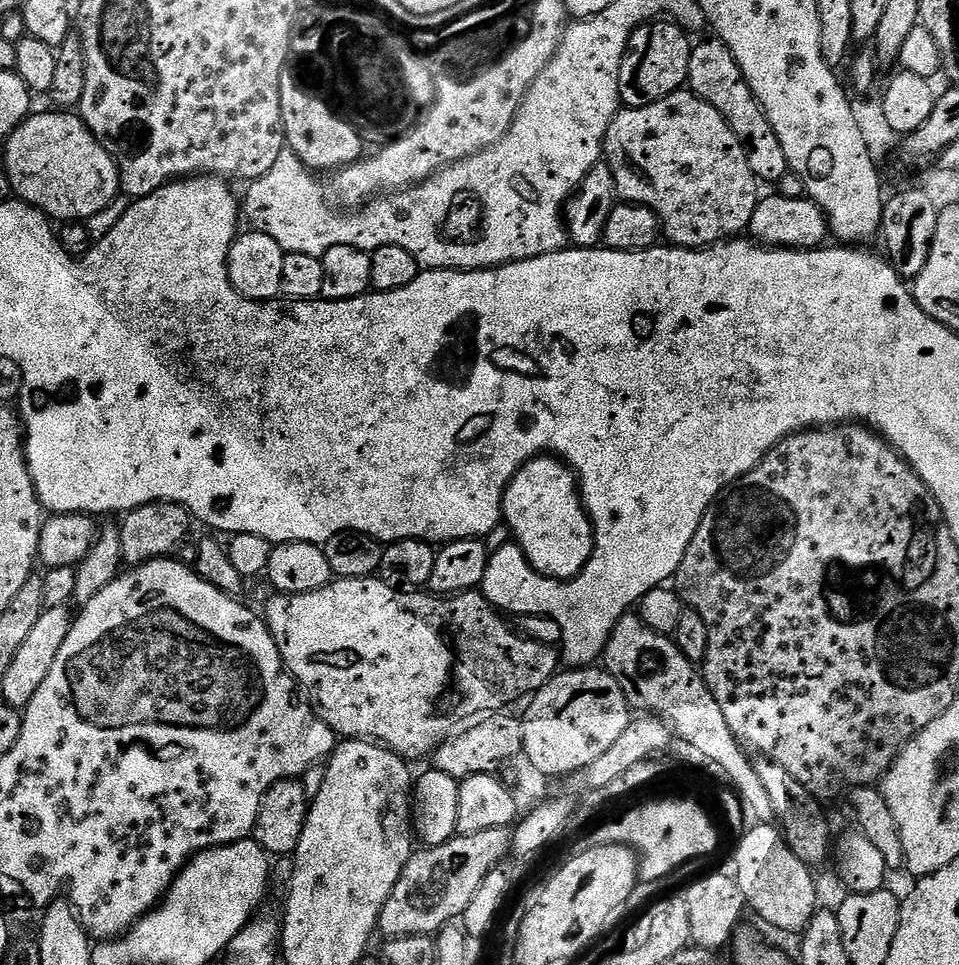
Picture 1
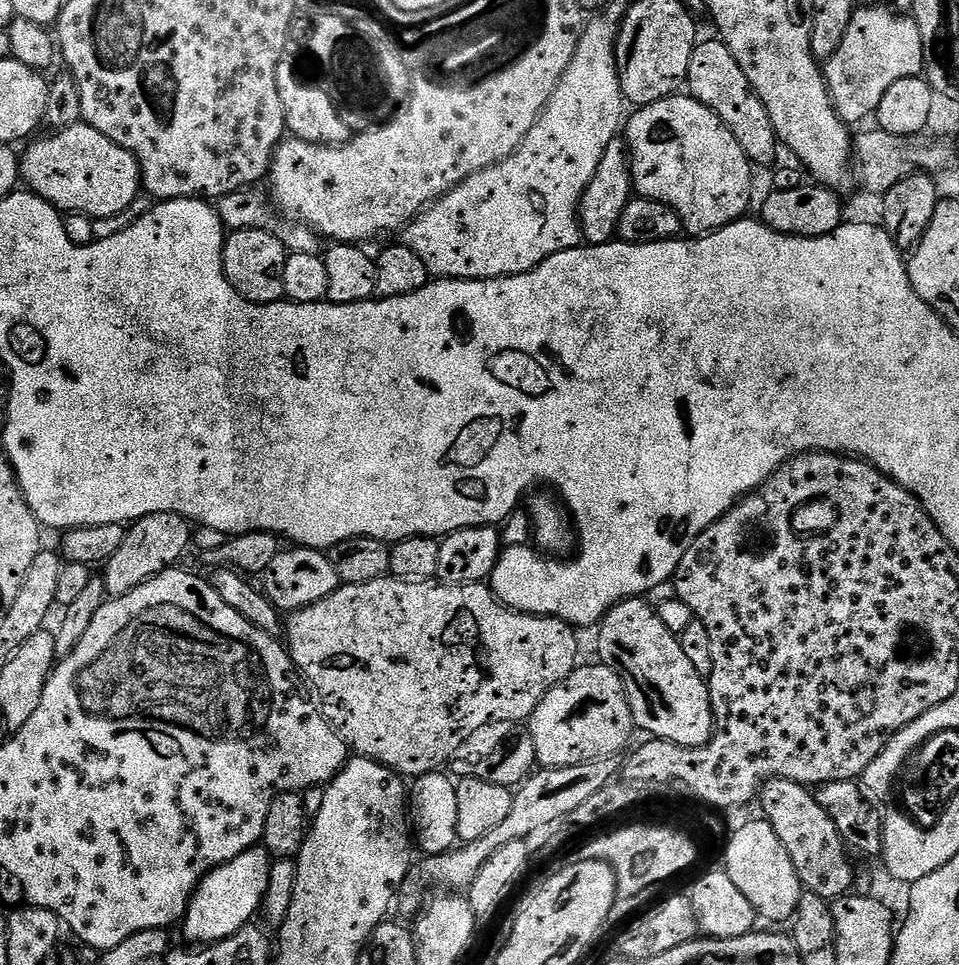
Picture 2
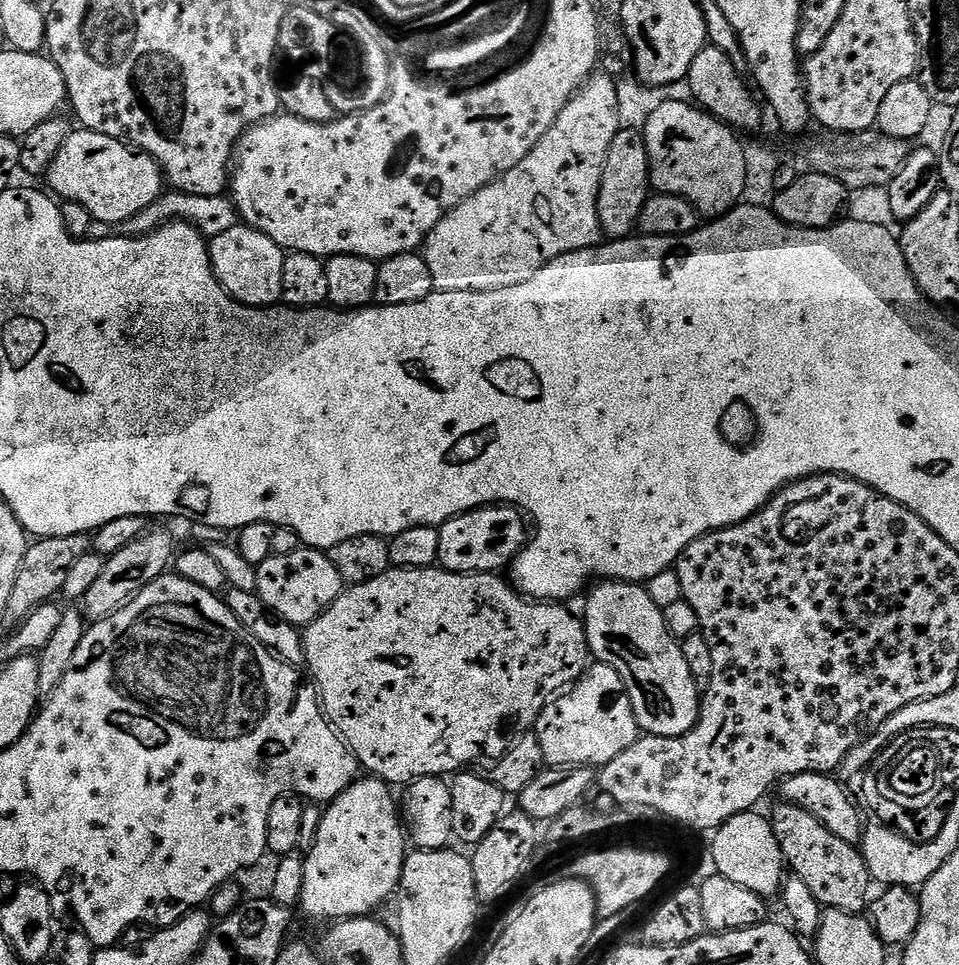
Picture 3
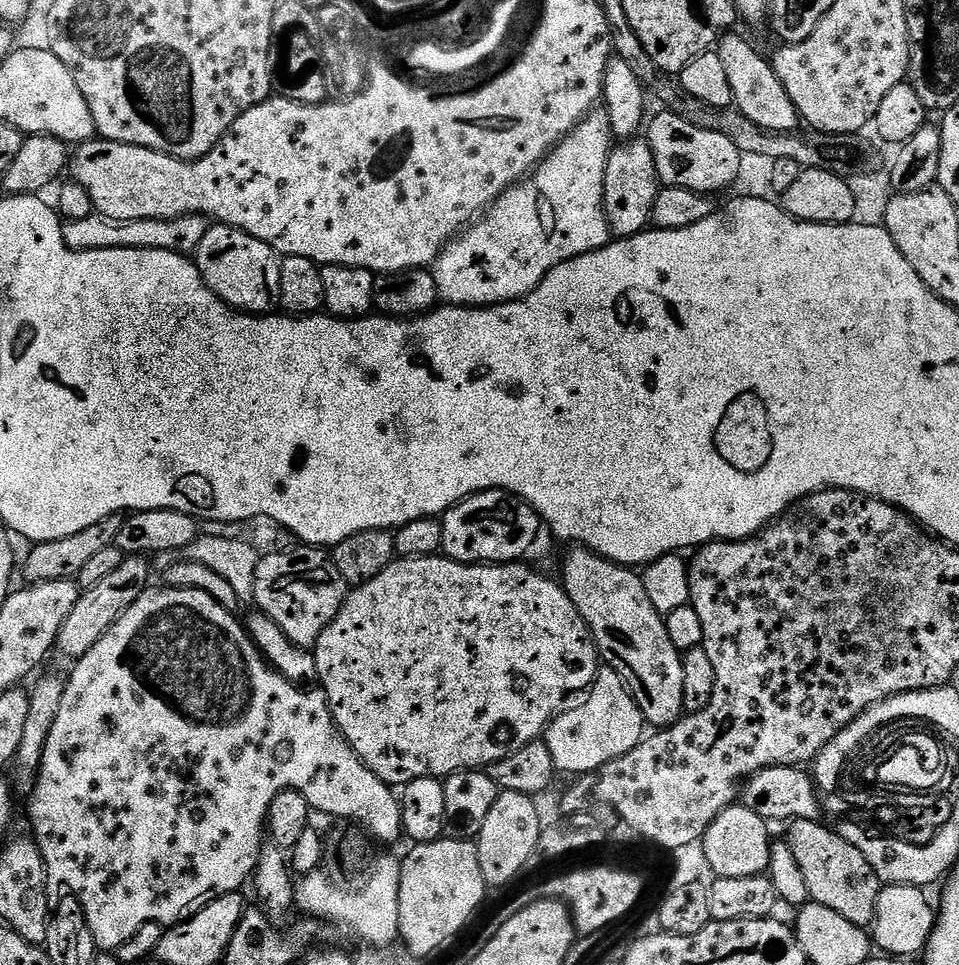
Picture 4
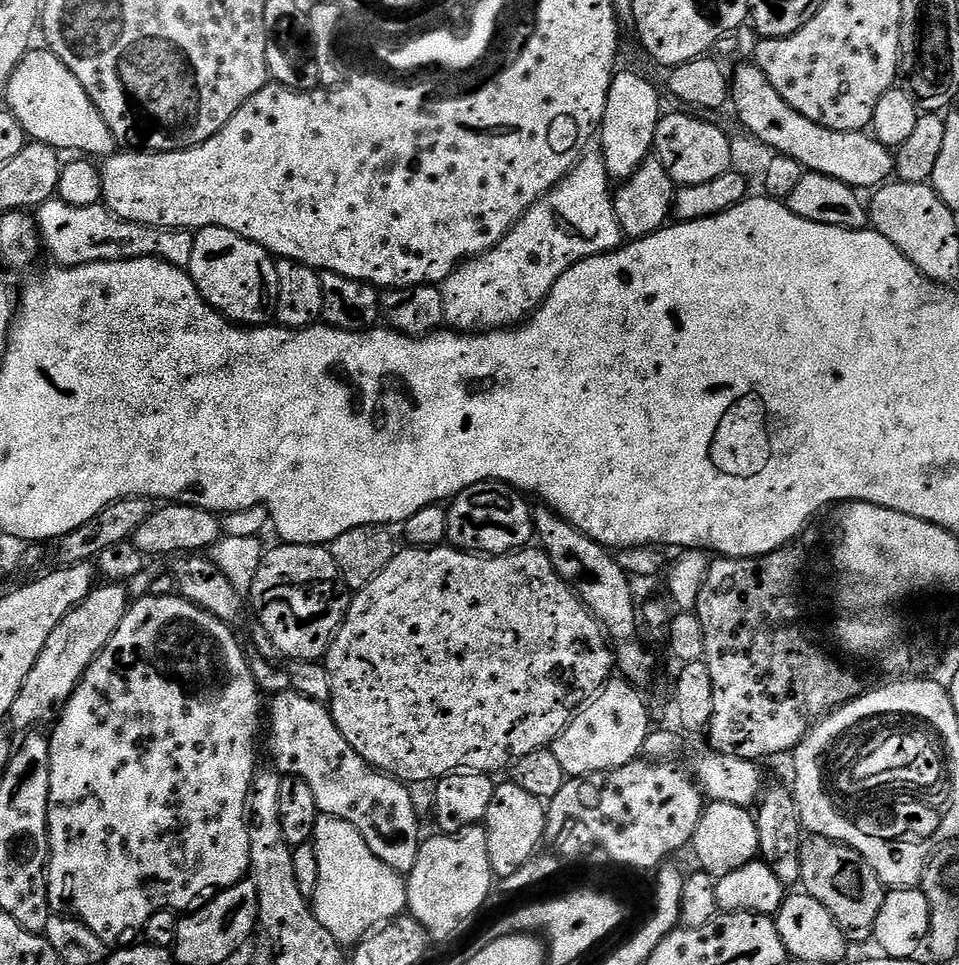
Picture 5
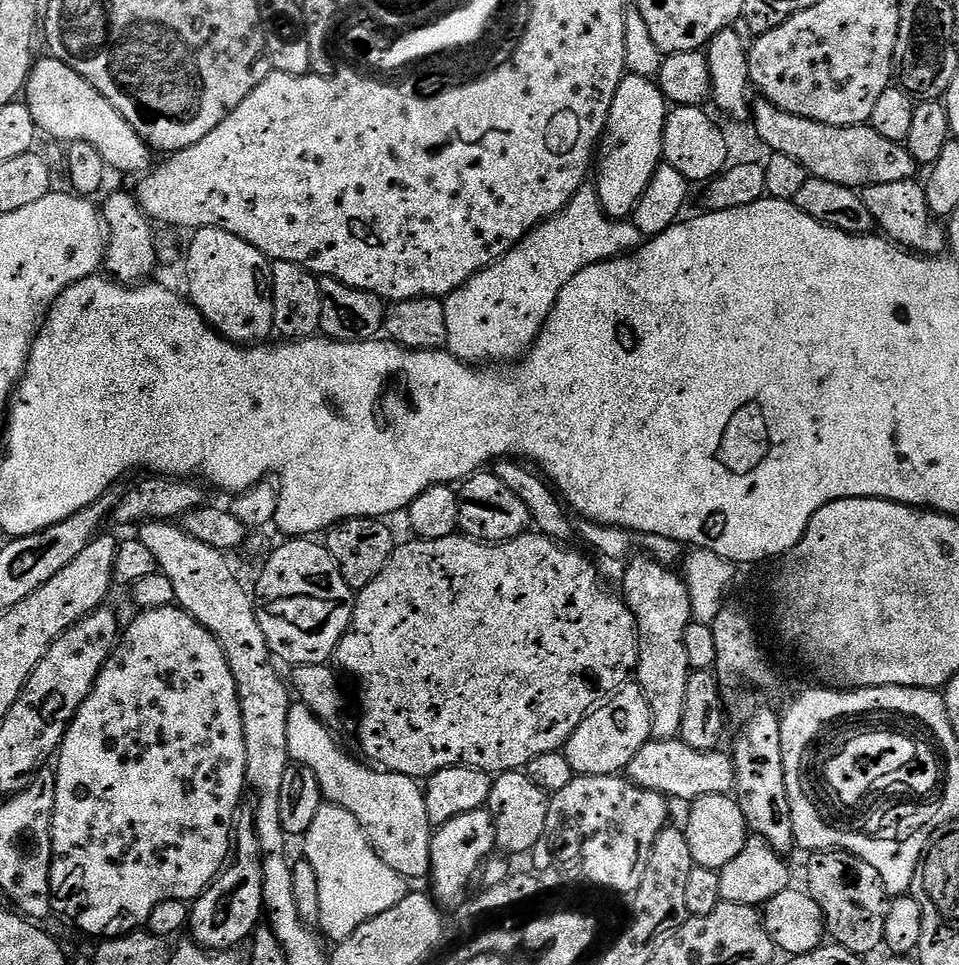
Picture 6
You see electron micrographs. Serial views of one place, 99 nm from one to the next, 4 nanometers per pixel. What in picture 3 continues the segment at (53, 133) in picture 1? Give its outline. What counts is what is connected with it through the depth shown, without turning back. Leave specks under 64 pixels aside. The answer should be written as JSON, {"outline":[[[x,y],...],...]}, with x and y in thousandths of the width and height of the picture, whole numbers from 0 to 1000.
{"outline":[[[91,135],[72,136],[69,147],[65,147],[65,155],[60,155],[60,162],[50,173],[49,187],[49,194],[64,208],[81,209],[94,218],[97,229],[118,234],[131,230],[131,226],[140,226],[144,218],[152,218],[173,195],[171,179],[156,160],[127,145]]]}

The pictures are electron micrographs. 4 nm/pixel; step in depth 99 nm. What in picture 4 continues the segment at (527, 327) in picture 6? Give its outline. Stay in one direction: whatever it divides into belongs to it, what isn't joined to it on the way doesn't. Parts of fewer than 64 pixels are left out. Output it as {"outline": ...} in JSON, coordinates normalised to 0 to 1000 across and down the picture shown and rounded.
{"outline":[[[618,114],[614,116],[613,123],[608,124],[602,133],[592,138],[553,179],[553,184],[547,184],[534,194],[513,210],[513,215],[499,225],[491,234],[484,237],[474,249],[471,249],[462,259],[459,260],[459,266],[455,273],[449,275],[448,281],[453,292],[457,292],[457,301],[459,302],[459,311],[464,316],[474,317],[478,319],[509,319],[513,315],[527,315],[533,311],[544,311],[547,307],[555,304],[561,295],[571,287],[574,280],[581,274],[588,274],[592,269],[597,269],[604,265],[611,264],[612,261],[618,261],[625,257],[631,257],[636,251],[636,241],[634,231],[632,230],[632,218],[630,217],[630,185],[632,184],[632,168],[634,162],[638,159],[640,152],[640,142],[638,132],[636,131],[636,122],[633,115]]]}

